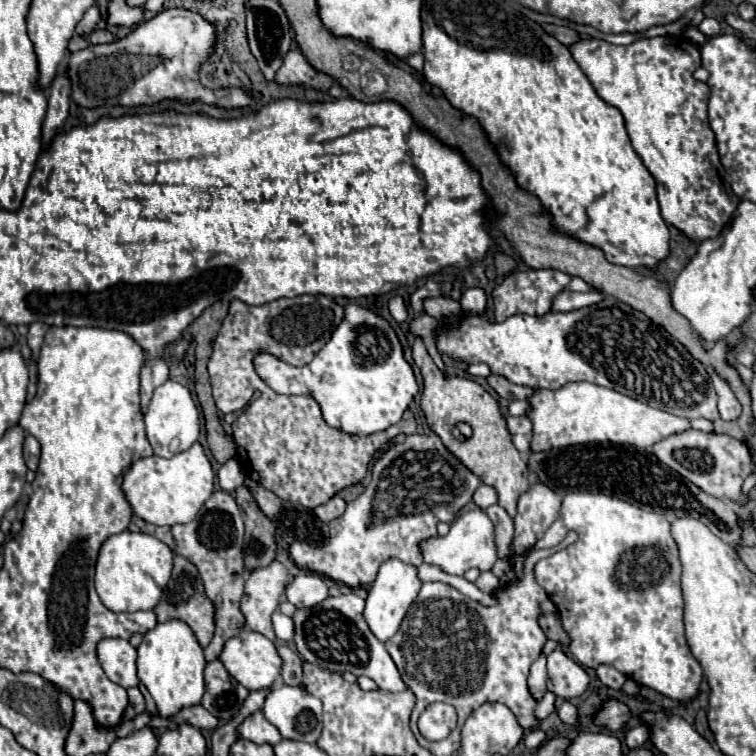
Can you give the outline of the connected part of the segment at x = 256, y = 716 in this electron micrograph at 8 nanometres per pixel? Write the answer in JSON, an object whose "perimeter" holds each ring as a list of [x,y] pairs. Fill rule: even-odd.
{"perimeter":[[[261,711],[251,713],[249,717],[243,719],[243,723],[237,727],[237,733],[241,737],[247,737],[253,743],[269,743],[269,745],[277,745],[283,737],[279,735],[279,731],[263,717]]]}

